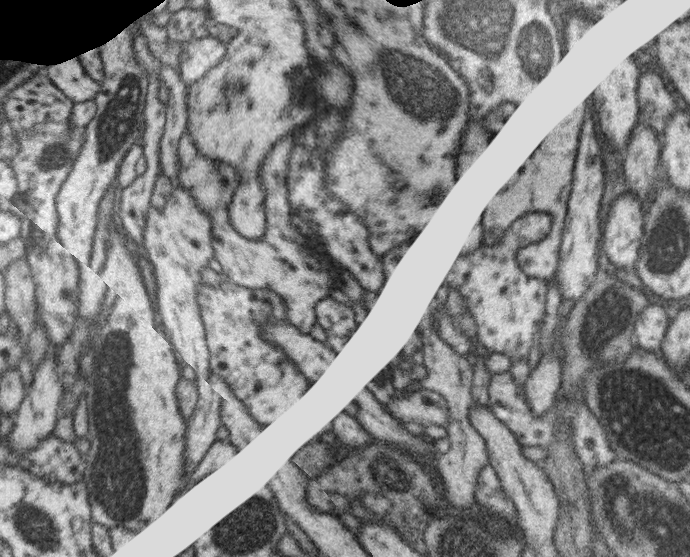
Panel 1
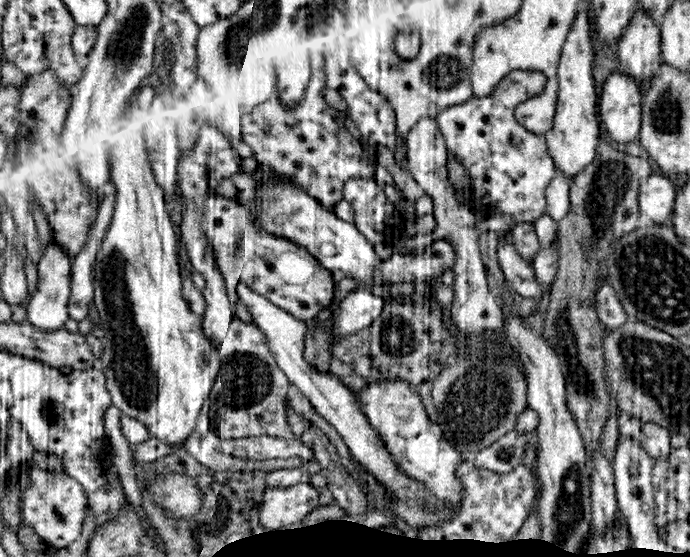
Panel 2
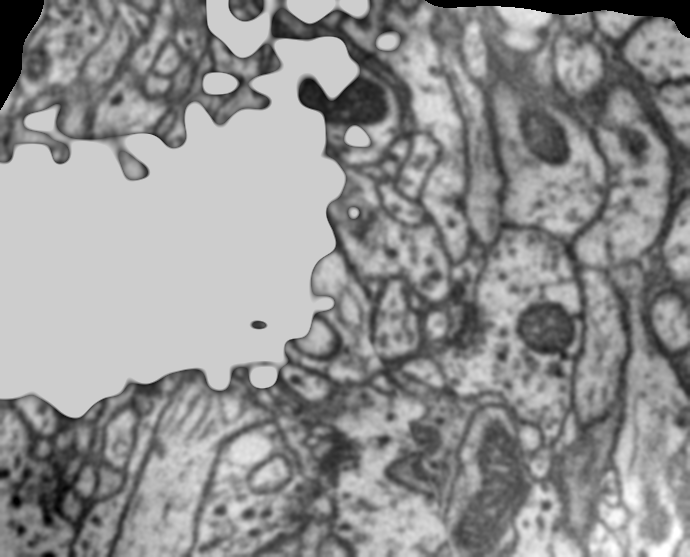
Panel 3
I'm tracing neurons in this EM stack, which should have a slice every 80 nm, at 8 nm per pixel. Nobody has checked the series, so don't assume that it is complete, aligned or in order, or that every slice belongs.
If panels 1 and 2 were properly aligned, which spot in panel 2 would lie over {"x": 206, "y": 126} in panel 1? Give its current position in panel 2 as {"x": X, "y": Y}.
{"x": 230, "y": 69}

